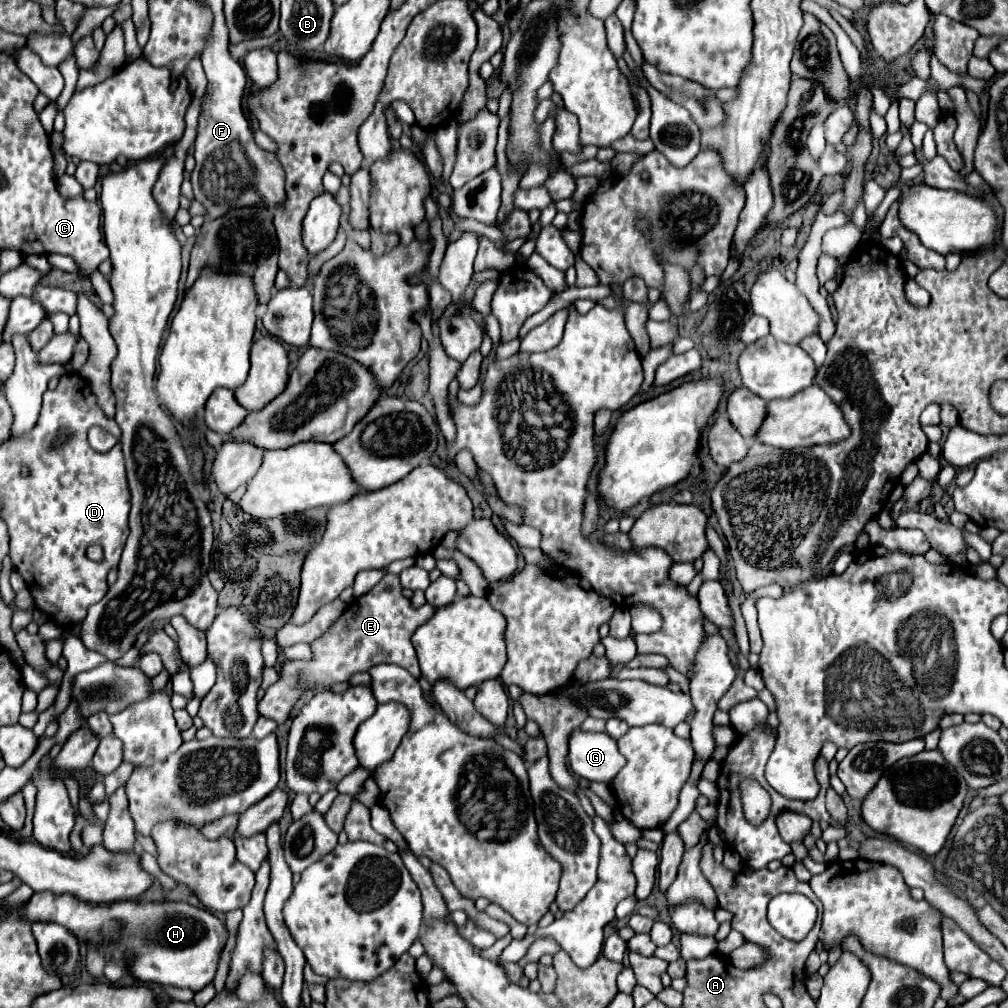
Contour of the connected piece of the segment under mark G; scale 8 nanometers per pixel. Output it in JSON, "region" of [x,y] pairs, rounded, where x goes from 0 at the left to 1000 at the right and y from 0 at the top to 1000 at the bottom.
{"region":[[[573,723],[567,727],[563,741],[567,765],[583,775],[605,779],[621,757],[611,735],[601,727],[581,727]]]}

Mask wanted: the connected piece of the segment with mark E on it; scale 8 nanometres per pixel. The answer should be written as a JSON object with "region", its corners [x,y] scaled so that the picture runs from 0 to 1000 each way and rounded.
{"region":[[[383,568],[381,574],[363,590],[355,592],[339,612],[321,628],[317,634],[310,638],[312,654],[310,656],[286,656],[280,662],[276,678],[264,684],[264,689],[256,695],[256,707],[260,711],[272,713],[274,717],[282,717],[288,711],[288,703],[294,693],[300,689],[300,684],[308,678],[329,680],[333,676],[345,676],[353,666],[365,666],[375,658],[391,658],[407,666],[411,672],[417,672],[415,654],[411,650],[411,642],[407,632],[433,604],[423,598],[417,604],[411,604],[407,596],[399,590],[399,582],[393,570]]]}

